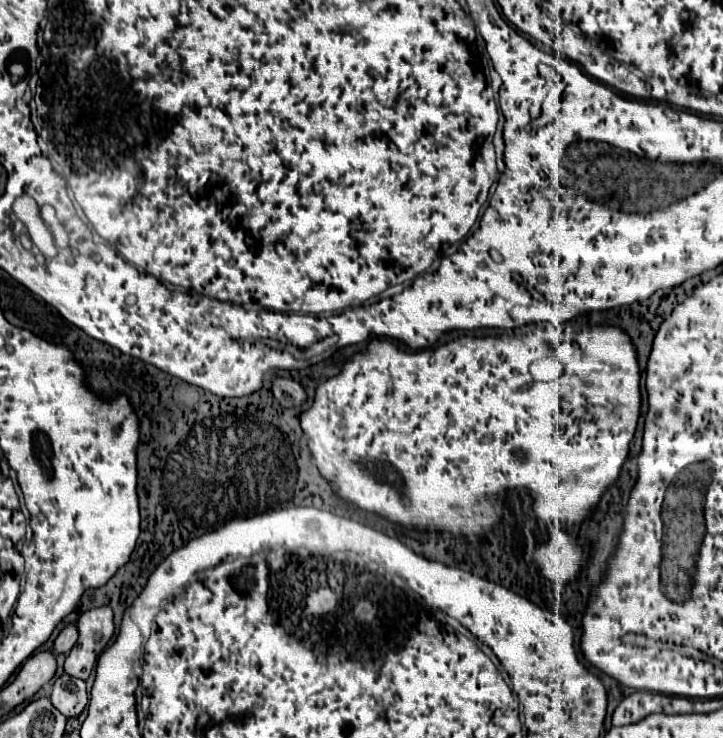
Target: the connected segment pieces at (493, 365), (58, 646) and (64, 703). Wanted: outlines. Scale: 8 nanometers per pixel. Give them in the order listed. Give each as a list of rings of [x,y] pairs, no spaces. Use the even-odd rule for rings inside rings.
[[[540,323],[522,337],[518,335],[502,335],[502,337],[458,337],[446,345],[424,351],[404,351],[392,345],[388,339],[374,339],[364,353],[354,355],[342,369],[340,375],[328,379],[316,389],[314,405],[300,415],[300,425],[308,435],[308,447],[314,457],[318,471],[332,481],[332,489],[346,501],[352,501],[360,509],[378,513],[394,523],[404,527],[418,527],[418,529],[436,529],[436,531],[450,531],[466,535],[468,539],[478,541],[488,529],[492,529],[504,515],[502,495],[508,489],[526,489],[532,493],[532,515],[542,521],[566,521],[566,523],[582,523],[592,507],[600,501],[604,489],[608,489],[620,475],[622,463],[628,455],[628,445],[636,431],[636,421],[640,415],[640,369],[636,361],[636,351],[630,343],[630,337],[616,329],[616,327],[584,327],[580,331],[572,329],[570,323],[564,327],[554,327],[552,323]],[[542,357],[556,357],[562,365],[562,377],[552,383],[540,383],[532,379],[528,367],[536,359]],[[340,403],[354,403],[352,407],[342,407]]]
[[[68,625],[68,627],[66,627],[66,629],[62,629],[62,631],[60,631],[60,635],[56,637],[52,653],[54,653],[54,655],[60,655],[60,653],[64,653],[64,655],[66,655],[66,653],[74,647],[76,639],[78,639],[78,629],[76,629],[76,625]]]
[[[64,673],[62,677],[58,677],[54,681],[50,701],[68,719],[78,717],[86,709],[86,705],[88,705],[86,683],[82,679],[76,679],[76,677],[70,677],[70,675]]]

